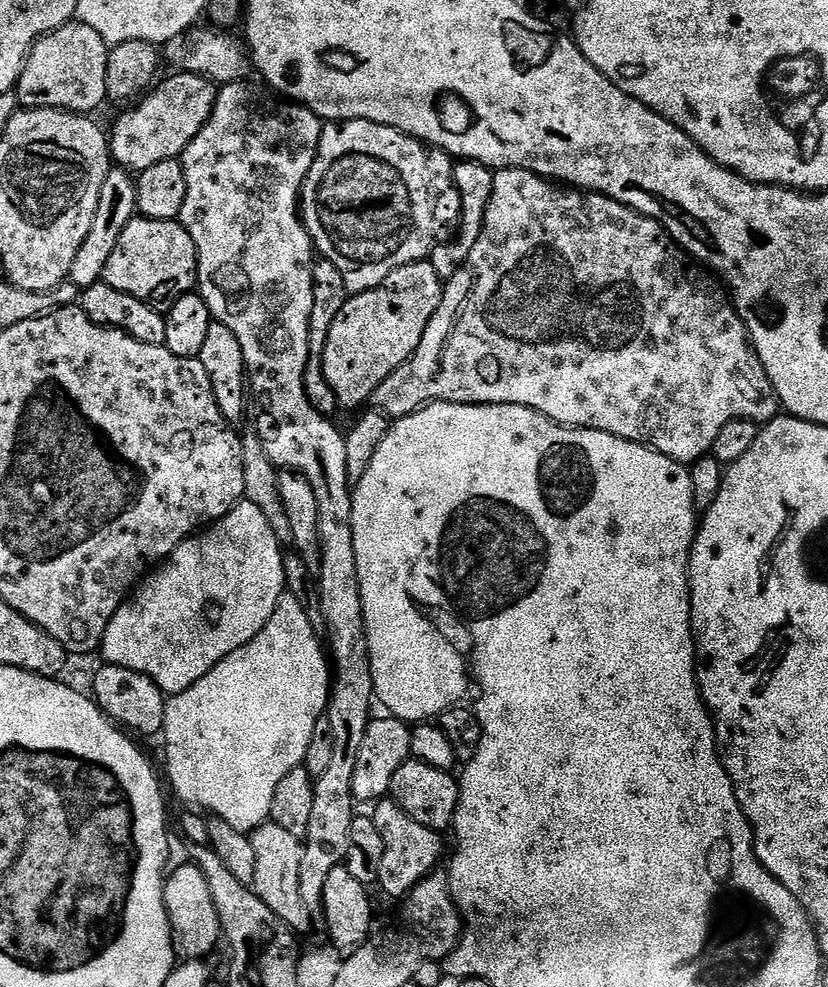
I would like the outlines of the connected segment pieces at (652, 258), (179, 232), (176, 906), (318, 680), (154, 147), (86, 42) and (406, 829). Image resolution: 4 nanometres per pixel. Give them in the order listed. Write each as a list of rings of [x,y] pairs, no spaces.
[[[502,168],[493,171],[492,177],[494,178],[494,190],[490,194],[490,206],[486,206],[486,222],[482,222],[482,234],[478,234],[478,242],[474,242],[474,250],[470,250],[470,258],[466,258],[464,265],[453,274],[451,280],[444,284],[444,297],[434,314],[434,318],[430,318],[430,326],[426,326],[426,334],[422,334],[422,342],[418,346],[418,350],[401,368],[394,370],[394,374],[390,374],[390,378],[382,381],[378,390],[374,390],[370,404],[375,411],[383,412],[389,418],[399,418],[408,416],[411,412],[417,412],[424,405],[433,402],[442,404],[517,404],[518,406],[533,408],[535,412],[541,412],[556,424],[564,424],[568,428],[589,428],[606,434],[614,434],[618,438],[626,438],[635,444],[645,444],[648,448],[662,453],[666,458],[676,460],[685,466],[690,466],[696,460],[701,460],[711,453],[714,438],[718,438],[718,434],[721,432],[722,426],[726,426],[726,422],[755,420],[757,424],[763,426],[778,415],[780,399],[776,397],[776,391],[772,389],[770,378],[766,374],[758,354],[752,348],[752,339],[748,337],[748,328],[742,322],[742,318],[736,312],[734,305],[732,305],[732,298],[729,296],[727,288],[703,264],[693,260],[658,221],[653,220],[651,216],[638,214],[632,208],[627,208],[622,202],[618,202],[609,196],[603,196],[601,192],[569,190],[559,183],[521,168]]]
[[[134,218],[122,230],[122,238],[118,238],[118,246],[114,246],[114,254],[106,262],[103,283],[157,306],[163,305],[163,300],[168,302],[191,292],[196,284],[194,238],[179,220]]]
[[[184,862],[181,868],[174,868],[167,873],[164,881],[164,905],[168,911],[168,922],[172,925],[174,944],[178,949],[179,955],[185,961],[198,960],[207,957],[207,952],[214,951],[216,943],[221,943],[222,931],[218,913],[214,908],[214,901],[210,896],[210,888],[207,885],[206,876],[199,866],[191,862]]]
[[[285,594],[274,606],[270,622],[255,638],[222,658],[190,690],[182,690],[167,701],[162,733],[167,787],[168,784],[172,787],[184,806],[212,812],[208,814],[230,822],[234,830],[251,834],[271,817],[278,782],[290,770],[303,765],[306,750],[310,750],[310,738],[314,738],[314,726],[325,715],[329,695],[330,660],[325,645],[314,626],[310,626],[302,602]]]
[[[177,71],[174,75],[169,80],[160,80],[150,94],[139,101],[137,108],[117,118],[112,132],[110,128],[112,158],[121,169],[139,174],[158,162],[183,157],[186,146],[190,146],[202,126],[206,126],[214,110],[217,85],[198,73]]]
[[[79,22],[63,24],[58,30],[37,40],[32,45],[32,52],[28,55],[28,61],[24,63],[20,80],[14,89],[19,107],[24,110],[59,108],[62,112],[92,114],[100,103],[109,99],[106,88],[109,49],[109,44],[102,38],[102,34],[98,34],[98,30],[90,30],[90,26]]]
[[[385,798],[371,809],[370,815],[378,826],[378,834],[382,834],[384,849],[382,850],[382,867],[378,870],[378,888],[388,896],[403,898],[411,892],[418,882],[422,882],[437,871],[440,855],[444,852],[441,833],[422,826],[422,822],[414,822],[410,814],[406,814],[391,798]]]

